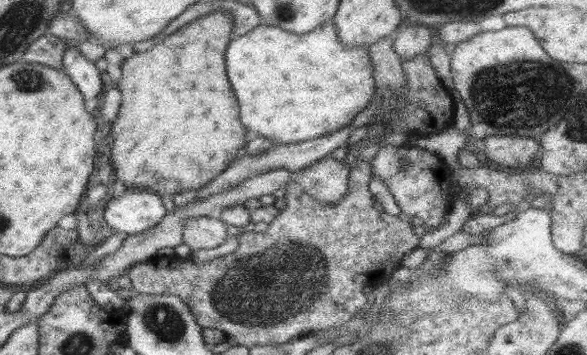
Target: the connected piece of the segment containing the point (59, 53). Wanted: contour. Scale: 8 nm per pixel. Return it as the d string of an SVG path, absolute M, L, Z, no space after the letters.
M47 31L30 44L30 47L23 53L22 59L62 70L63 55L68 46L69 43L64 39Z

